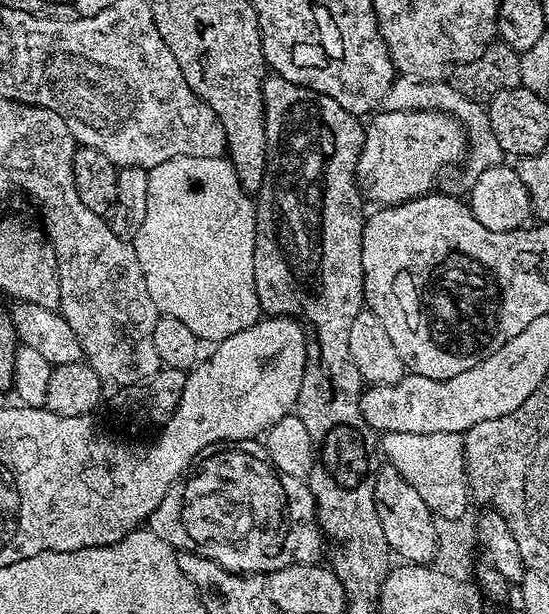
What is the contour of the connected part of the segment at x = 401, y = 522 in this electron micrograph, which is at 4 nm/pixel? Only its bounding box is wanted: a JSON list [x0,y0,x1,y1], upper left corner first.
[375,462,438,565]

